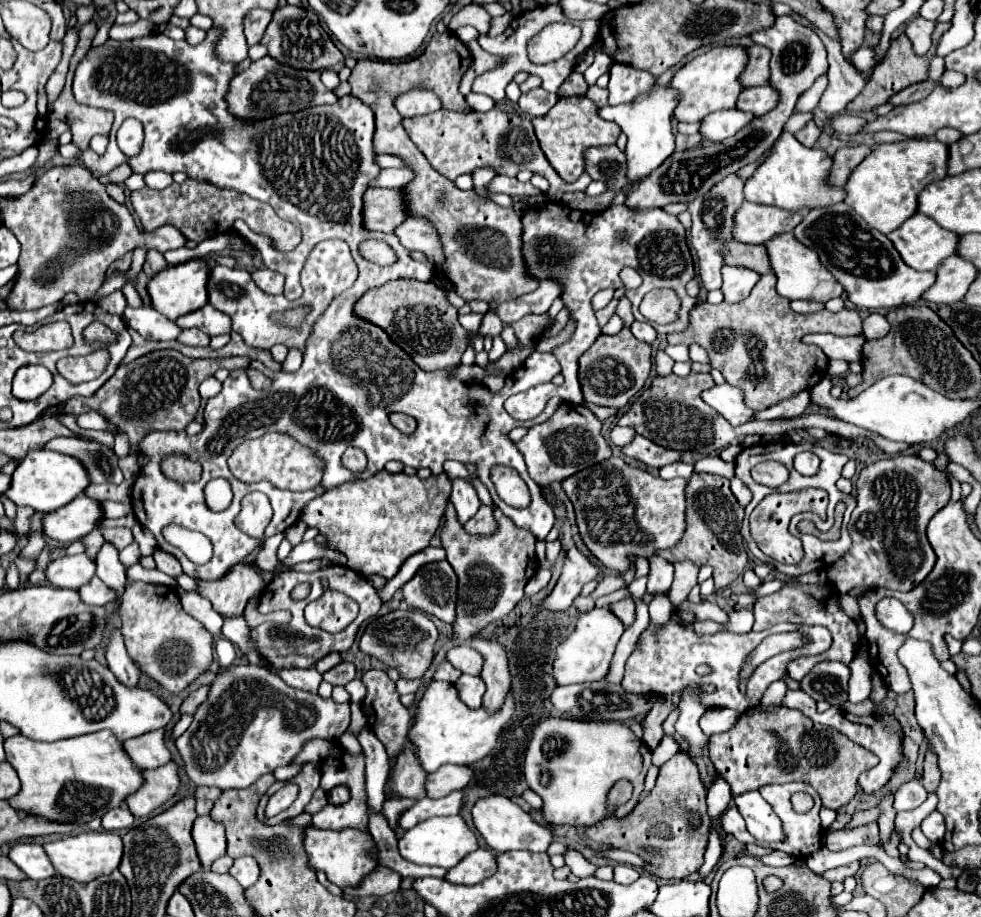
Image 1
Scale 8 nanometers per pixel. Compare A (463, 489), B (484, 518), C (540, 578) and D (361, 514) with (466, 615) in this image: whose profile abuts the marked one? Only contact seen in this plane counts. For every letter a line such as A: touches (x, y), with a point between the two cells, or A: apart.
A: touches (455, 512)
B: touches (483, 534)
C: touches (527, 582)
D: touches (444, 512)

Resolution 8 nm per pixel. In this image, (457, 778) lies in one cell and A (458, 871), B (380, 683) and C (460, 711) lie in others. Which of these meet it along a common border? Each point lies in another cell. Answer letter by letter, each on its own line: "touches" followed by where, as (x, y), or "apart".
A: apart
B: apart
C: touches (447, 763)

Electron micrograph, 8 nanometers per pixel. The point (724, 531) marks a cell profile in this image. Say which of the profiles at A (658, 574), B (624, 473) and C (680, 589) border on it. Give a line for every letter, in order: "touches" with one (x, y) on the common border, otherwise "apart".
A: touches (664, 559)
B: touches (684, 521)
C: touches (687, 560)

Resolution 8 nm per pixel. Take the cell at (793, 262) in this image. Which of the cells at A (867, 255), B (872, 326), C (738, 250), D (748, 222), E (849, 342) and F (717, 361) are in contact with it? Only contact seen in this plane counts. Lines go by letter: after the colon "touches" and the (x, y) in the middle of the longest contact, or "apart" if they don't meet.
A: touches (819, 261)
B: apart
C: touches (767, 258)
D: touches (777, 235)
E: apart
F: touches (777, 290)

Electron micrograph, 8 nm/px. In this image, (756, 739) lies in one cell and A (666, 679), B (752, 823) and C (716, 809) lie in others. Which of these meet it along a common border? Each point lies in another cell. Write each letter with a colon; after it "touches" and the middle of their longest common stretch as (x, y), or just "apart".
A: touches (750, 707)
B: touches (745, 792)
C: touches (728, 784)

